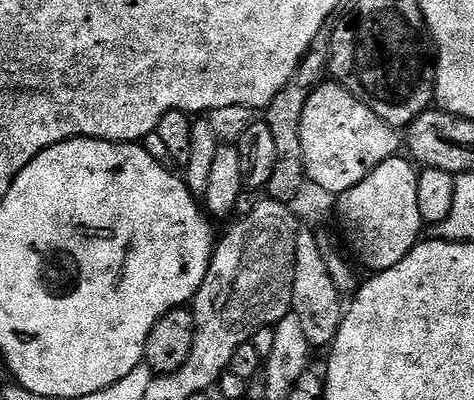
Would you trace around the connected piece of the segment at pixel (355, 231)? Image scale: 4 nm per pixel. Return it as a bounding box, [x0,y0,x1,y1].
[335,155,425,274]

